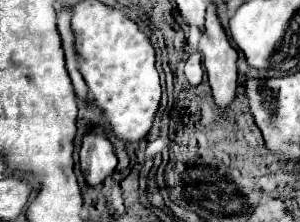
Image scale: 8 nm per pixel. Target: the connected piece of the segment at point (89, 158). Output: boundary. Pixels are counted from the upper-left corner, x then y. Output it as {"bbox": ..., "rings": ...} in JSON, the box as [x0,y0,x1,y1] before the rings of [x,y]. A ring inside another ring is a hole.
{"bbox":[79,130,117,186],"rings":[[[101,130],[89,132],[83,138],[83,146],[79,150],[79,160],[81,160],[85,182],[89,186],[101,186],[105,182],[105,178],[111,176],[117,166],[117,156],[113,152],[113,144]]]}

